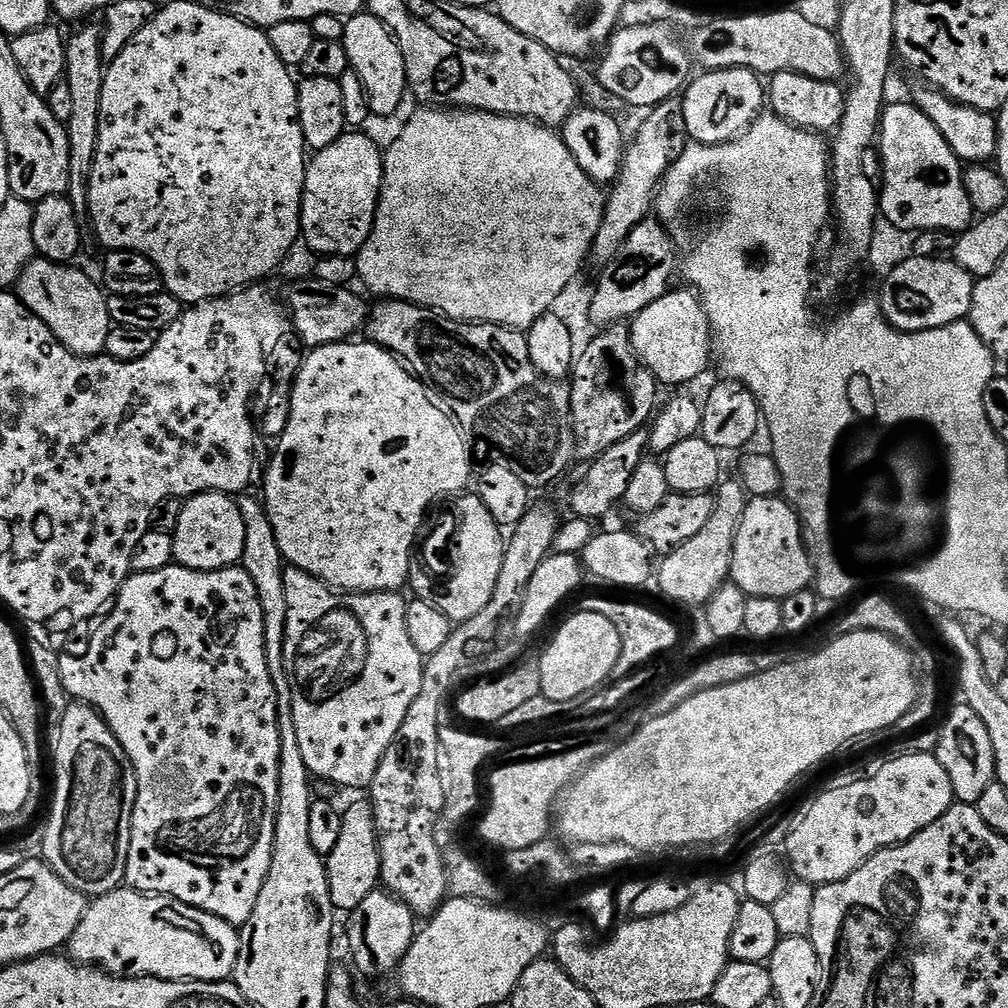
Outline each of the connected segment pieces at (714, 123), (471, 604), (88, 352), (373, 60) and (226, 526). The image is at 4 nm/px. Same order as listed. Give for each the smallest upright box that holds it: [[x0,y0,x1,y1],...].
[[682,68,766,144],[407,494,505,626],[14,257,114,356],[343,14,408,116],[172,492,246,572]]

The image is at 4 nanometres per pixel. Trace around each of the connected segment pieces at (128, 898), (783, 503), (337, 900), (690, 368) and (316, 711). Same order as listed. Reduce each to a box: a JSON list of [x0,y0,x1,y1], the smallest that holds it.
[[66,886,240,982],[730,495,814,601],[326,799,380,914],[630,288,714,385],[284,566,425,788]]

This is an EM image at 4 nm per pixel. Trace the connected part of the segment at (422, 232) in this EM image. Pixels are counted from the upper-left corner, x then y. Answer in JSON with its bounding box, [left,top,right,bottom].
[356,106,606,330]

